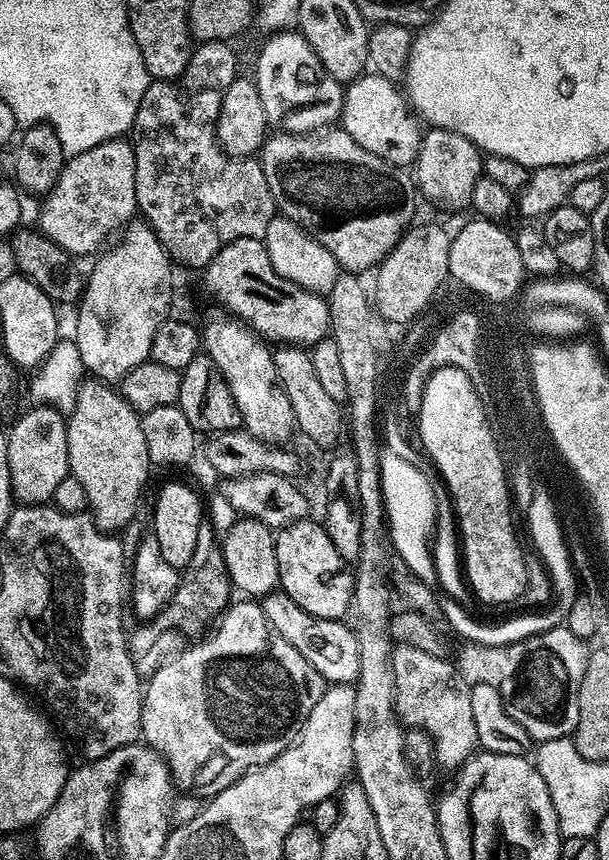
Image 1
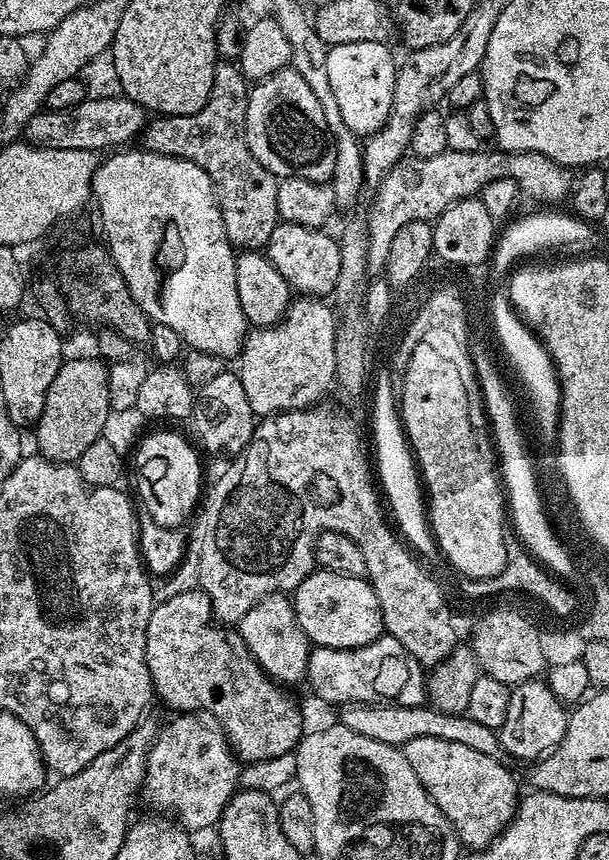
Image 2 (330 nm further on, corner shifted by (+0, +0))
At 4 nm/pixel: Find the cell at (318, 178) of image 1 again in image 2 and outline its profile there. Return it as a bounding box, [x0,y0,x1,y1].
[244,66,336,181]

